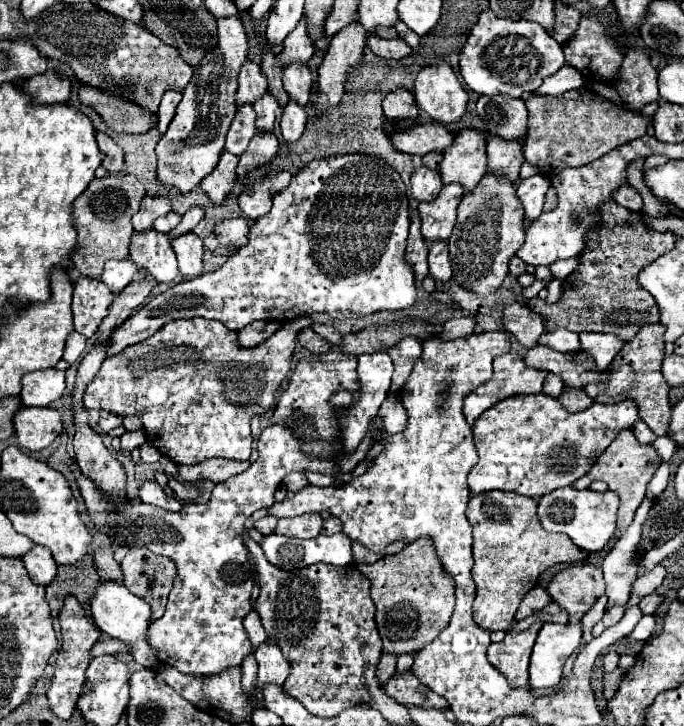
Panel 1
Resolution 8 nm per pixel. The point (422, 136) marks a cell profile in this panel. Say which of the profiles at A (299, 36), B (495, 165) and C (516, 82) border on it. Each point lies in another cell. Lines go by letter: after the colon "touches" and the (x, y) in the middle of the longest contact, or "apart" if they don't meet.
A: apart
B: apart
C: apart

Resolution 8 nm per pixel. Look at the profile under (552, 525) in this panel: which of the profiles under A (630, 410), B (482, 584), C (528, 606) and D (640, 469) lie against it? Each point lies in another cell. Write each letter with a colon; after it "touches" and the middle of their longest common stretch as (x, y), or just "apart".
A: touches (552, 491)
B: touches (557, 532)
C: apart
D: touches (617, 510)

